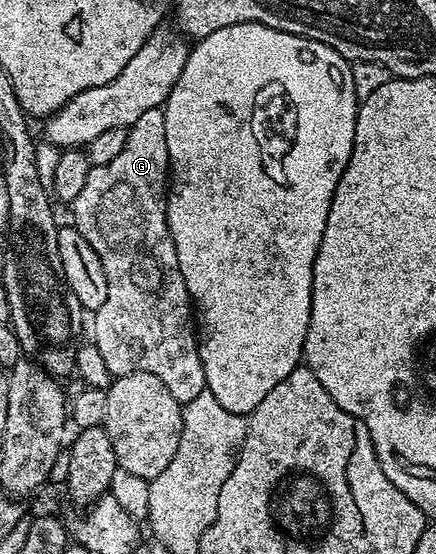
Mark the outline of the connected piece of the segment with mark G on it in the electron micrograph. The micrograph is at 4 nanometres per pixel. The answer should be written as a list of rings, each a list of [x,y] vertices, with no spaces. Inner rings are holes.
[[[162,108],[144,110],[144,114],[140,114],[140,118],[136,118],[136,122],[126,133],[124,150],[120,150],[120,154],[116,154],[116,158],[112,158],[112,162],[107,162],[104,166],[91,167],[88,182],[84,182],[84,190],[80,191],[79,197],[72,203],[72,209],[74,209],[72,224],[88,244],[96,250],[96,254],[104,266],[104,274],[108,278],[108,298],[104,298],[104,306],[100,306],[92,316],[92,320],[94,320],[92,344],[100,350],[100,355],[104,358],[104,365],[110,371],[111,377],[117,378],[137,372],[156,374],[156,378],[160,378],[160,382],[164,382],[164,386],[168,386],[172,398],[176,398],[179,404],[185,406],[188,402],[192,402],[192,398],[196,398],[196,394],[206,391],[206,379],[204,378],[204,366],[200,362],[200,354],[198,353],[196,320],[192,315],[192,301],[188,294],[188,286],[184,286],[184,274],[180,274],[180,262],[176,262],[176,246],[172,242],[166,221],[169,167],[170,155],[164,134],[164,111]]]

